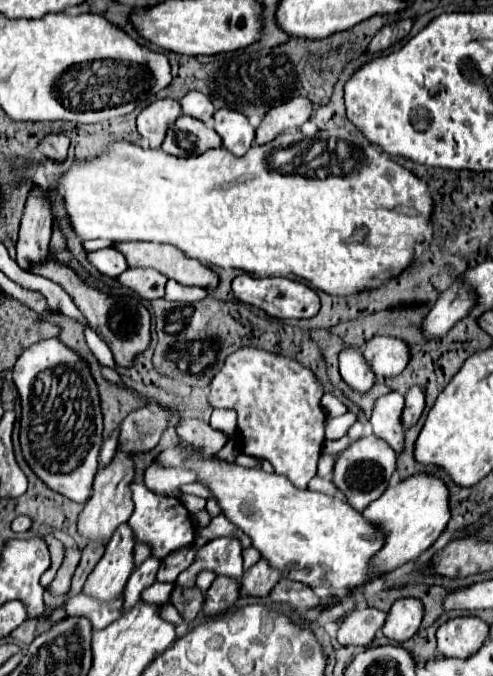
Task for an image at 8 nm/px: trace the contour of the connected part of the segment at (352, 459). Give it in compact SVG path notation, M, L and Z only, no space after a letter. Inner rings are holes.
M376 435L360 437L354 443L350 443L340 455L336 455L332 483L356 511L362 511L370 501L378 499L388 489L388 479L394 473L394 469L396 453L384 439L378 439Z

